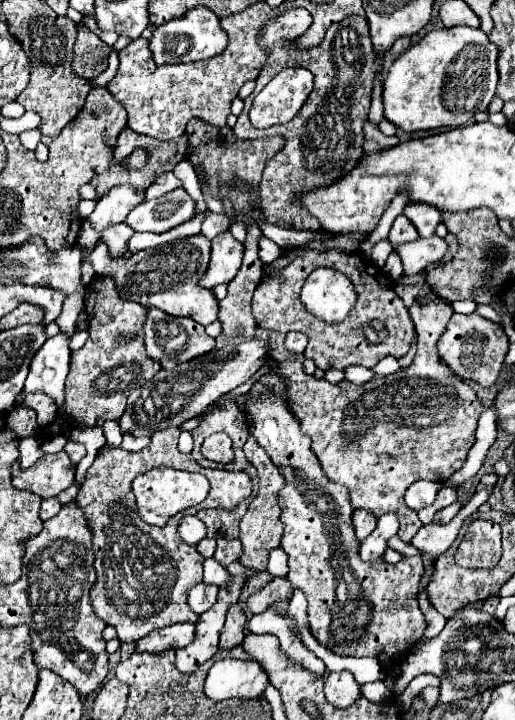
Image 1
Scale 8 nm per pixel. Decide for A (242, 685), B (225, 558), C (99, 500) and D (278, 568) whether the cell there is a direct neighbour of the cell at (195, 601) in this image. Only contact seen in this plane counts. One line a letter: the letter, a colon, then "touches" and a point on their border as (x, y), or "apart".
A: apart
B: apart
C: touches (187, 599)
D: apart

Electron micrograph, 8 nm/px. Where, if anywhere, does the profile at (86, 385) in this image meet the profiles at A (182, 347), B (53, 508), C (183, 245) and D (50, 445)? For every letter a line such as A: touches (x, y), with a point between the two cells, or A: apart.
A: touches (144, 344)
B: apart
C: touches (119, 290)
D: touches (56, 435)

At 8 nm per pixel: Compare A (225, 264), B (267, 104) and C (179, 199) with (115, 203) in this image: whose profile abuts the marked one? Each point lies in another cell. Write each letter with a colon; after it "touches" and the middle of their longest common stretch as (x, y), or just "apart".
A: apart
B: apart
C: touches (135, 207)

